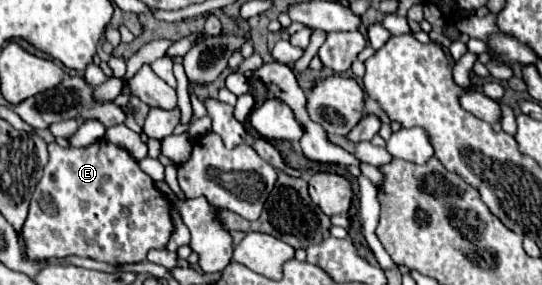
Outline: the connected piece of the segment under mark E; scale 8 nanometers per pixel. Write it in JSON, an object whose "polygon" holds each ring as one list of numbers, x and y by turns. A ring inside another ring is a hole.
{"polygon":[[100,139,88,147,60,147,58,143,48,145,50,161,44,167,44,175,32,195,30,213,22,227,22,237,28,245,30,259,62,259,70,255,92,257,112,265,140,263,146,259,150,249,164,249,174,231,172,205,156,189,152,177,148,177,138,161,122,147]]}

